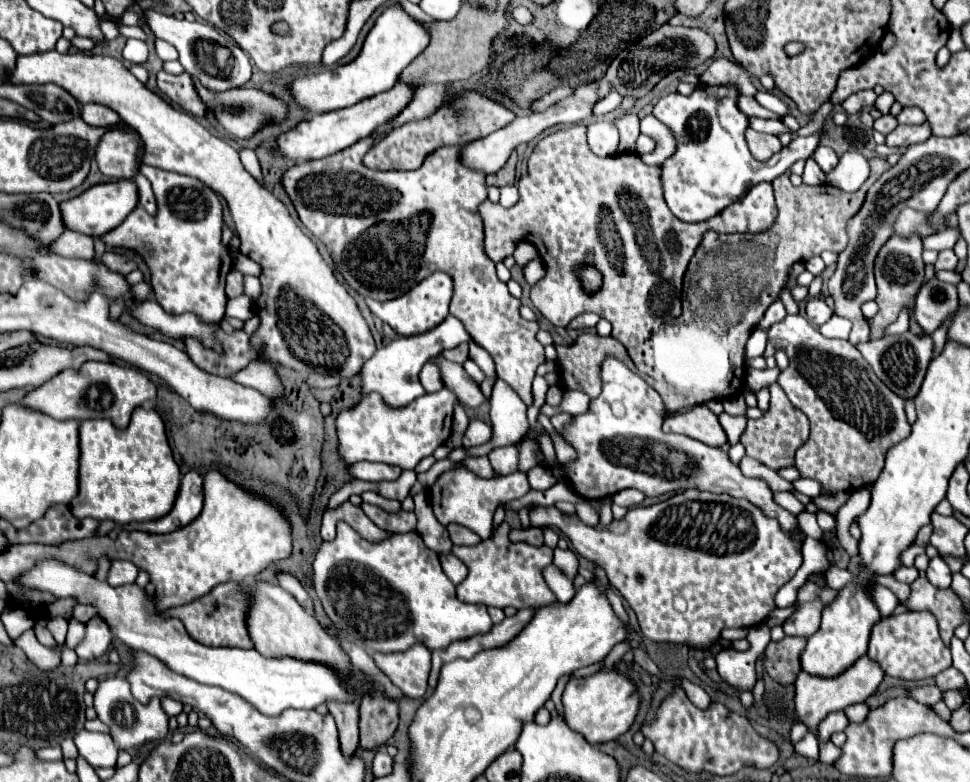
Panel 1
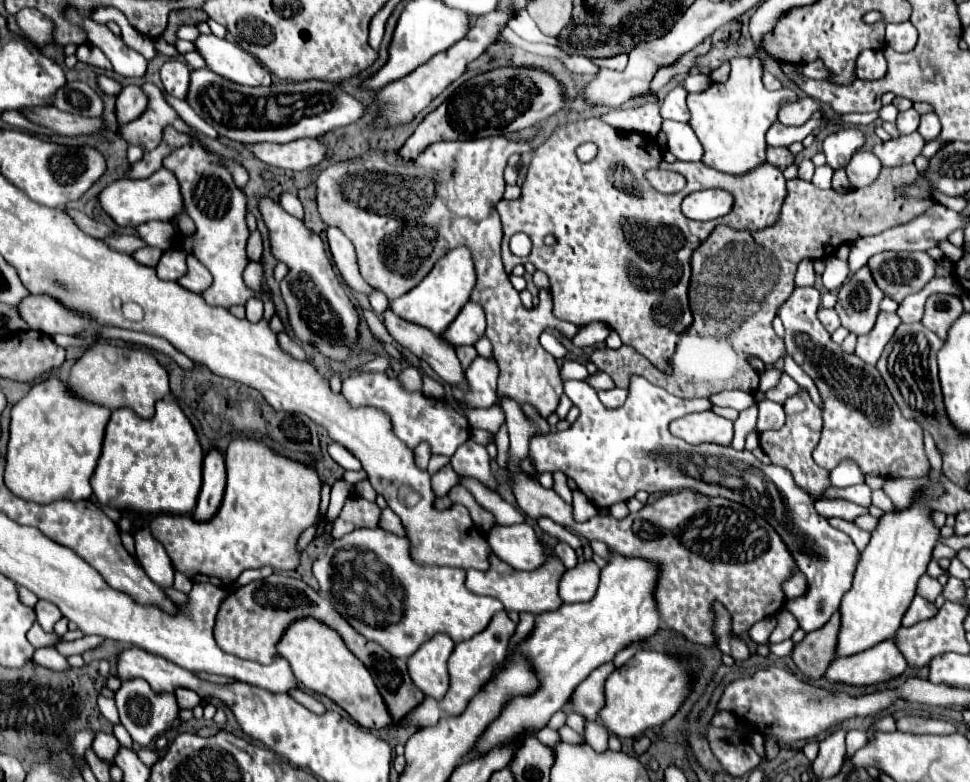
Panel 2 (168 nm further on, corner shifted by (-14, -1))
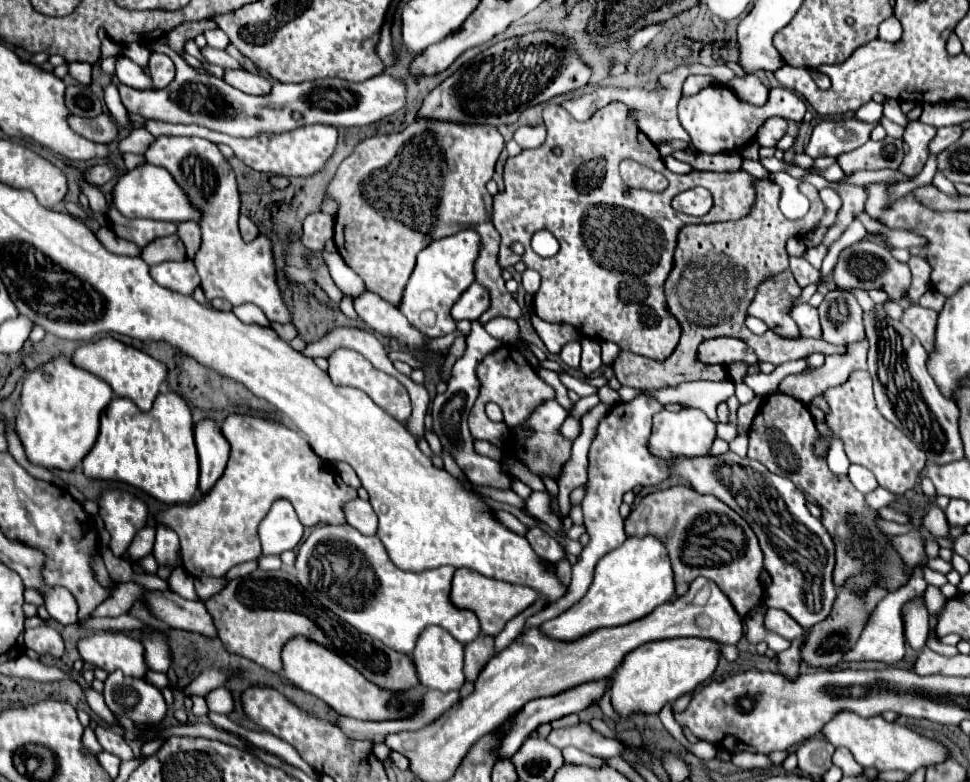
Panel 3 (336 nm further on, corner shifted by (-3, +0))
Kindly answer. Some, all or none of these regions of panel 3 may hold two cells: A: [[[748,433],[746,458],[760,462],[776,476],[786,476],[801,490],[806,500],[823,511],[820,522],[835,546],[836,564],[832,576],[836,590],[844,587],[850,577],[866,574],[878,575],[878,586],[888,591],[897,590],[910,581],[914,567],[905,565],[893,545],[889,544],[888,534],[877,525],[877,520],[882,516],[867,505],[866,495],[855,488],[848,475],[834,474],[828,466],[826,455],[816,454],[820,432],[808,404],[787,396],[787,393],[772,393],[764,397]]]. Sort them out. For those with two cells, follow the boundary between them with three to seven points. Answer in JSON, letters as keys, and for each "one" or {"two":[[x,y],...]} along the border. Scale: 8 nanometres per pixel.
{"A":"one"}

